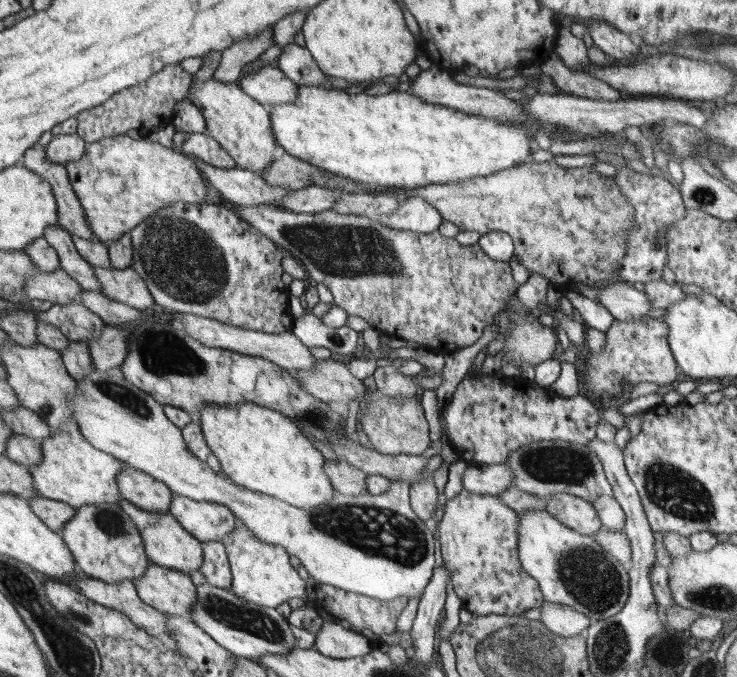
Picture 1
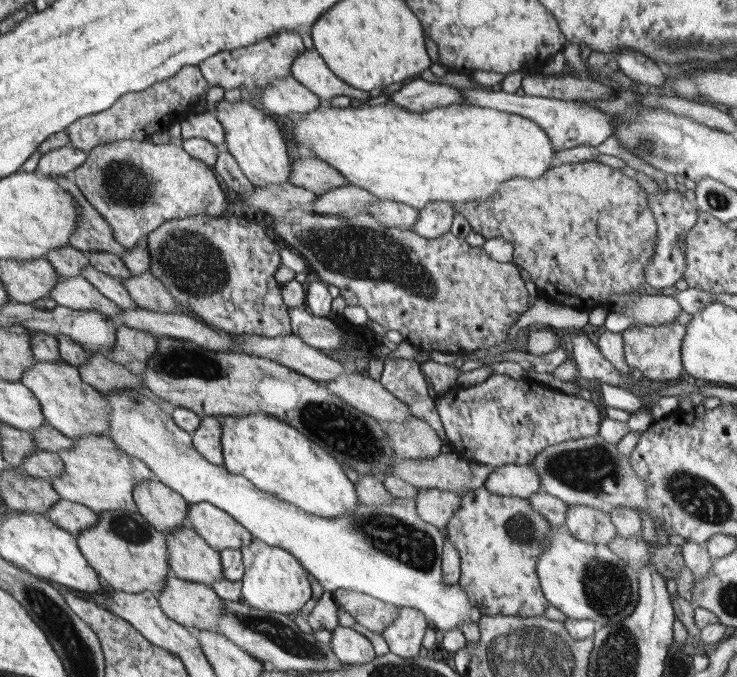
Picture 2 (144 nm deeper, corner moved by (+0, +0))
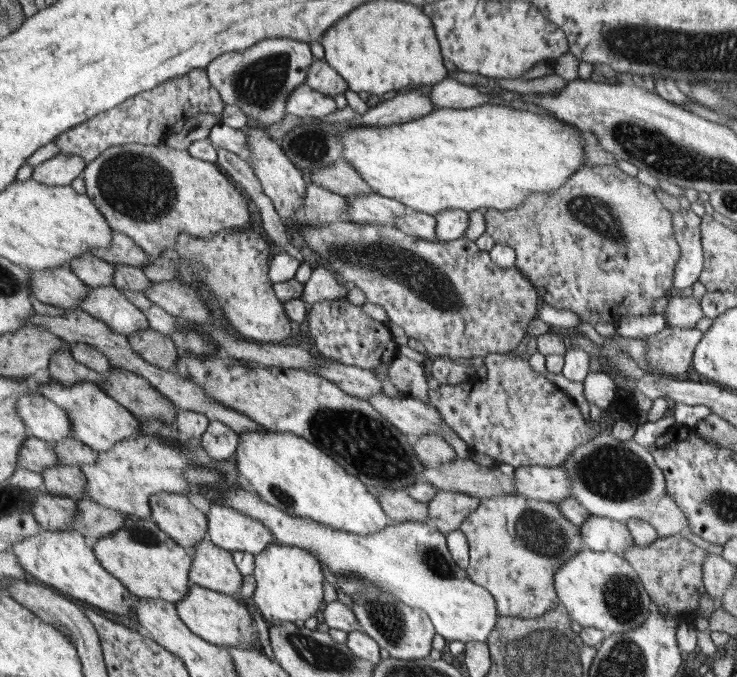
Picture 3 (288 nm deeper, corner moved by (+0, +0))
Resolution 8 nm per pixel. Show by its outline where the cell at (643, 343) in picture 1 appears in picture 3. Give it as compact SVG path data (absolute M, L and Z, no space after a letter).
M667 328L643 338L649 346L645 352L645 362L651 374L657 376L677 376L691 368L691 356L695 346L701 342L703 332L697 328Z

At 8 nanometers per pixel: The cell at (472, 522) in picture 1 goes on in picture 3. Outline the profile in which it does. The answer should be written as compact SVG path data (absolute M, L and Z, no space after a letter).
M521 494L481 498L459 530L469 544L467 576L493 596L501 618L533 620L541 618L547 610L561 608L553 576L581 550L583 538L579 526L569 522L555 504L527 500Z

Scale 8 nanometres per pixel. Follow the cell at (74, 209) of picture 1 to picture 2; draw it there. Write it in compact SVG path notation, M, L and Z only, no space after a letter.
M49 176L63 190L67 190L73 200L77 200L77 222L75 222L75 232L71 230L71 240L69 246L79 250L81 254L91 254L91 252L105 252L113 256L121 256L125 252L123 246L119 246L113 240L109 224L101 218L101 214L87 202L87 198L81 194L77 184L69 176Z

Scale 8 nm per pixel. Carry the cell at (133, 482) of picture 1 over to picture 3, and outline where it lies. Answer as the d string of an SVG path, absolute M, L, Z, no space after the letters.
M153 494L149 516L189 554L195 554L195 546L207 538L207 516L181 494Z

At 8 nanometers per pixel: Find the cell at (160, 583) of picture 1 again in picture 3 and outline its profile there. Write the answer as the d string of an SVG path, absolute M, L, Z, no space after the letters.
M191 584L187 596L181 602L175 602L175 610L191 632L195 632L197 636L201 636L203 640L207 640L215 646L221 646L221 648L237 646L237 648L245 648L245 650L261 650L259 638L251 630L251 626L253 626L251 616L247 614L241 600L237 600L233 596L219 594L215 590L207 590L207 588Z

